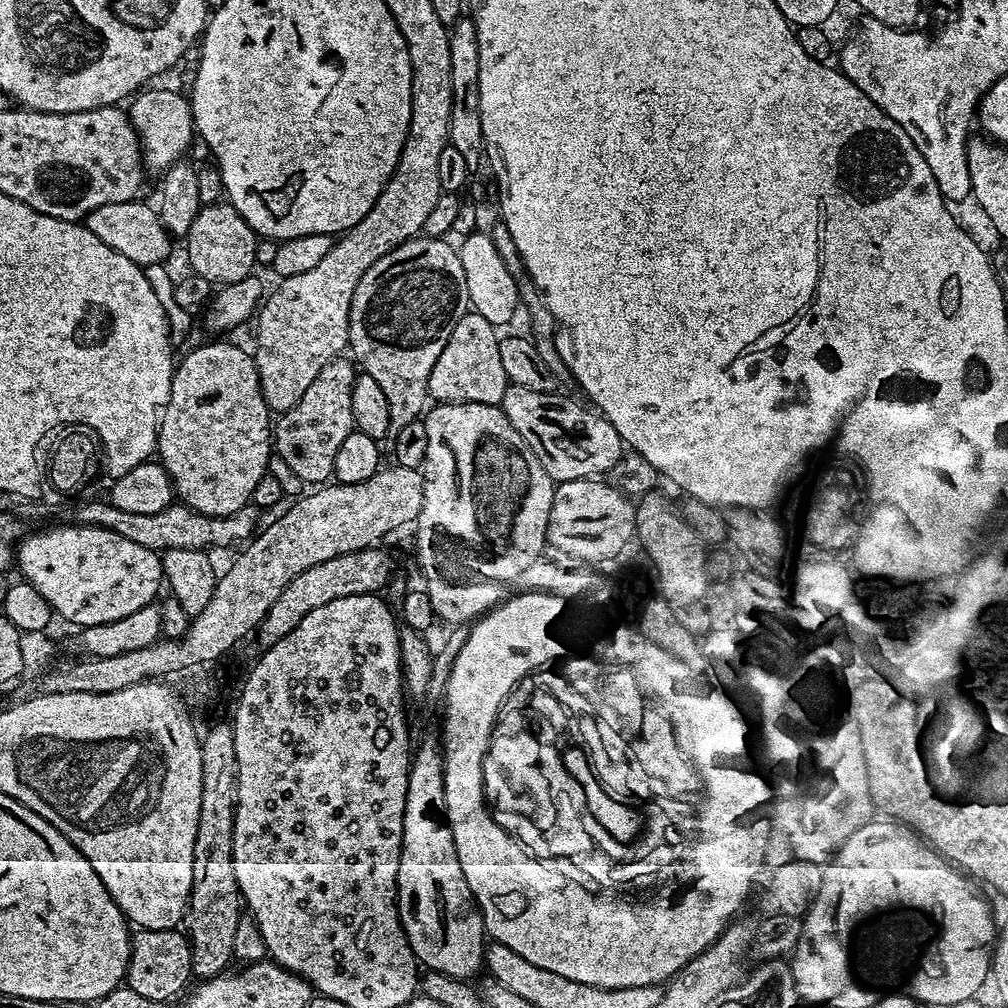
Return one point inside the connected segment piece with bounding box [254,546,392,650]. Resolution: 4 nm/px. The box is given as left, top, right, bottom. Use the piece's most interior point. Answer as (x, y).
(362, 573)

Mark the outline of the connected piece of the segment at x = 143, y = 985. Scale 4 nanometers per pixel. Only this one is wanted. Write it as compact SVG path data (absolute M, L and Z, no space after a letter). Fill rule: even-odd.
M145 928L132 936L126 984L134 990L134 994L142 994L146 1002L172 1000L180 991L183 993L189 987L188 980L192 979L192 946L183 931Z

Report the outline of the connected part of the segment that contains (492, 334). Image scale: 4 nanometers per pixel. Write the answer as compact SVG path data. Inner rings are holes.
M471 310L456 323L442 354L438 354L438 362L434 362L434 370L430 370L428 395L433 401L442 404L482 402L497 406L502 402L509 380L502 368L501 337L496 332L494 325L486 322L482 314Z

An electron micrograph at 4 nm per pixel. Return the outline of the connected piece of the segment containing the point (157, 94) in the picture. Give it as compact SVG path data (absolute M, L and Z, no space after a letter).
M148 86L143 90L135 93L131 97L130 105L127 109L128 119L132 121L132 129L135 130L140 138L140 150L142 153L142 164L145 169L148 168L155 174L162 174L168 169L175 160L181 159L185 155L184 152L192 144L192 136L194 140L194 125L192 122L192 106L187 95L179 90L171 92L168 88L152 88L156 86Z

